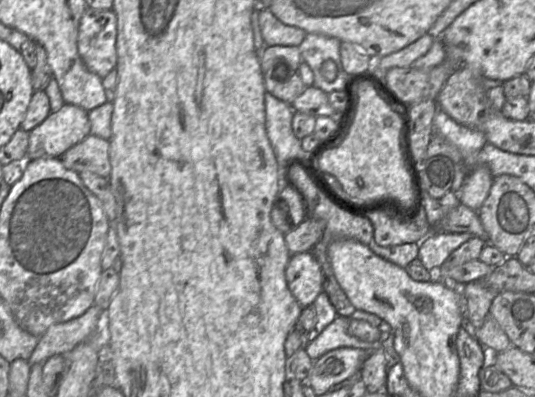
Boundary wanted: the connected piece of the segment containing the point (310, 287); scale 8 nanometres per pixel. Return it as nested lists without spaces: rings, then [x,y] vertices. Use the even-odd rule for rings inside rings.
[[[307,252],[290,256],[285,278],[290,292],[302,308],[312,305],[323,291],[319,262]]]

